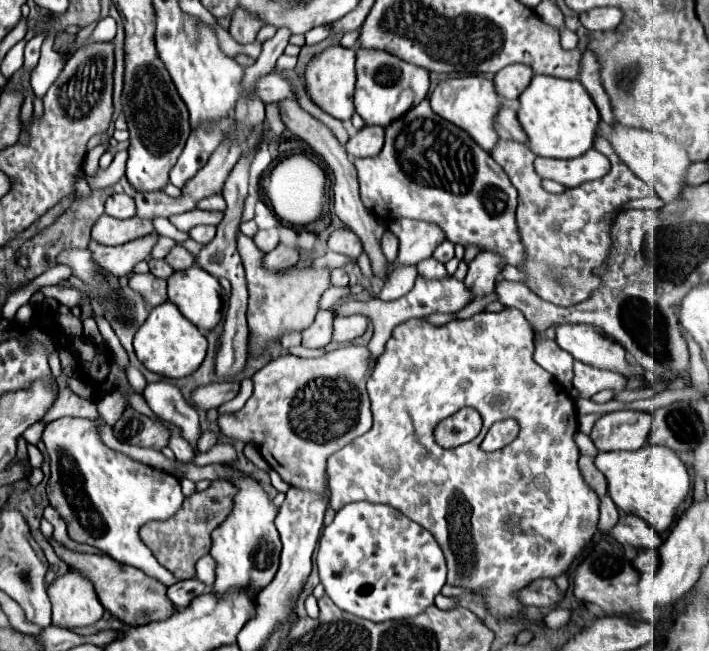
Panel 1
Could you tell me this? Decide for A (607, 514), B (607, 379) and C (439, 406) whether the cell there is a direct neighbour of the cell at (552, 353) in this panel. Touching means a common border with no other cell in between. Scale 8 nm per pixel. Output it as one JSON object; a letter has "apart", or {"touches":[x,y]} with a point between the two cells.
{"A":"apart","B":{"touches":[572,374]},"C":{"touches":[547,371]}}

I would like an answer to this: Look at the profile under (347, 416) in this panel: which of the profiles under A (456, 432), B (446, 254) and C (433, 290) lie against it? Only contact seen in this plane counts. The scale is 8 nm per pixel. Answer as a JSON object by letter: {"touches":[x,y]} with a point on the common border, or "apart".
{"A":"apart","B":"apart","C":{"touches":[369,354]}}

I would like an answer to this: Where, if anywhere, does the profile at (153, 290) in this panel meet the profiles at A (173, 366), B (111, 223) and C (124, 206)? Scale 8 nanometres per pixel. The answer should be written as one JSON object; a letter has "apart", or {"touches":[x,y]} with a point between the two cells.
{"A":{"touches":[157,305]},"B":"apart","C":"apart"}

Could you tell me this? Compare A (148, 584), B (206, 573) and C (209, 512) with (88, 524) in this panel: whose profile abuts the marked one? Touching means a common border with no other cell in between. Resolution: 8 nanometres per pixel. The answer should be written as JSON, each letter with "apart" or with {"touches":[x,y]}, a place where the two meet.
{"A":{"touches":[136,568]},"B":"apart","C":{"touches":[150,549]}}

